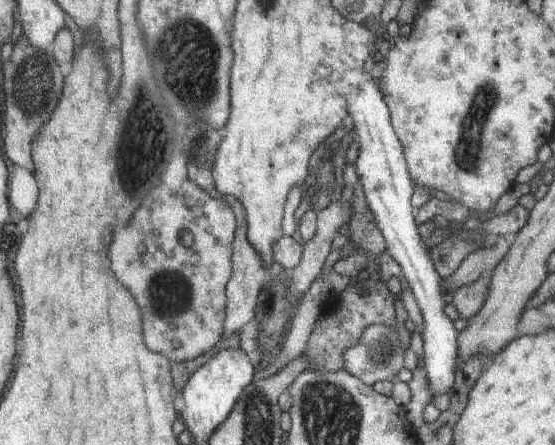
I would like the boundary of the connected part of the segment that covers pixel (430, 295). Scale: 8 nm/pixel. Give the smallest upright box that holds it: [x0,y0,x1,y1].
[351,76,458,396]

